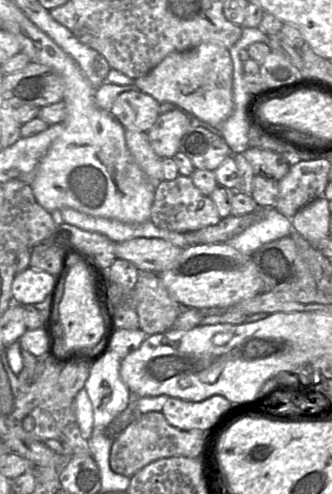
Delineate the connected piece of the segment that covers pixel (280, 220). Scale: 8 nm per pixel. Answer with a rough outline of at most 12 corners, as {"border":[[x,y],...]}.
{"border":[[275,208],[227,244],[245,255],[291,235],[291,219]]}

